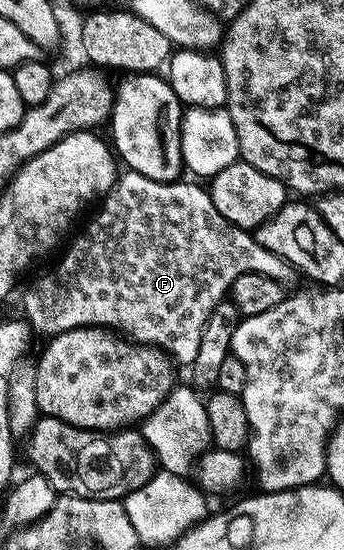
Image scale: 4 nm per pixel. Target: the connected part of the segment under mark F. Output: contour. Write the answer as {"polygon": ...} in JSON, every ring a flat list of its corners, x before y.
{"polygon":[[131,170,122,172,116,178,115,185,102,200,100,204,102,206,96,219,91,220,85,231,72,241,56,267,37,278,26,289,23,295,23,311,25,313,23,317,32,330,36,334,45,335,44,337,52,337,75,329,106,329,120,333,135,344,161,350,176,364,190,366,194,364,197,357,198,348,201,345,201,334,204,331,205,323,208,322,209,315,213,313,213,308,217,307,217,303,223,301,230,294,232,284,237,278,243,274,261,274,268,275,271,279,277,279,284,285,290,284,290,280,295,277,291,265,280,256,267,251,261,243,257,243,250,230,239,228,225,219,217,207,213,206,210,192,204,186,202,188,197,185,198,182,191,182,193,183,185,183,185,181,163,182,146,179,145,176]]}

